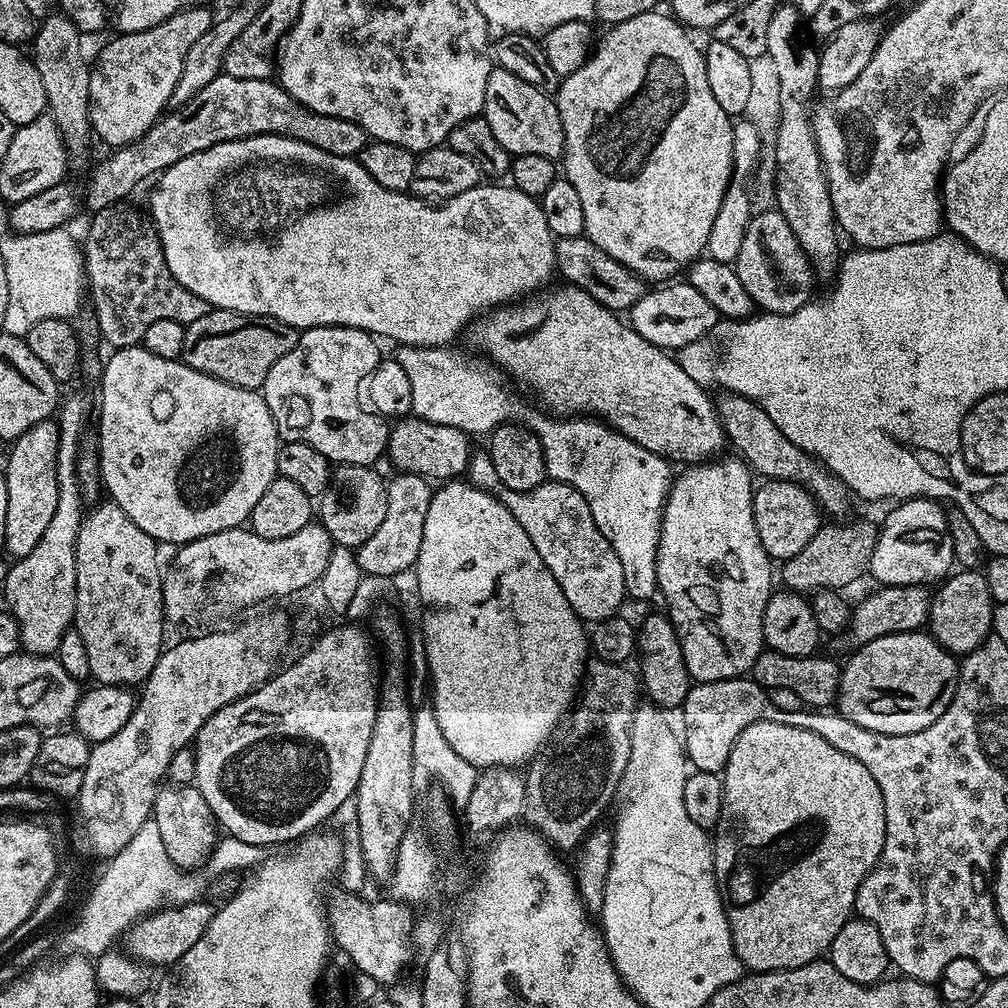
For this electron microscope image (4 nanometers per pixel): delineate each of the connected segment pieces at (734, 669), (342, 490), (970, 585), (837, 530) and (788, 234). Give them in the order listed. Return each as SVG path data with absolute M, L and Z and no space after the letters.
M728 454L723 458L713 458L707 463L688 466L684 473L677 475L672 481L672 488L668 491L668 501L664 504L664 516L660 520L660 537L656 550L656 569L658 570L658 592L664 595L666 615L671 620L674 630L678 634L678 642L682 646L682 658L686 662L689 677L696 682L709 680L734 680L743 677L753 666L760 653L765 651L764 631L762 630L762 614L766 602L774 591L774 564L762 546L762 538L758 538L758 526L752 517L752 497L754 495L753 473L747 464L735 455Z
M338 464L333 467L326 490L318 497L318 520L332 536L337 545L358 549L386 518L385 477L376 473L375 467L367 464Z
M972 568L965 572L956 570L932 592L932 602L926 613L926 628L946 651L963 658L988 639L993 631L993 611L992 595L983 571L976 569L975 572Z
M852 520L849 524L825 523L794 554L794 558L783 561L778 568L778 580L789 592L811 594L820 591L821 588L844 590L847 584L852 584L860 575L868 572L870 554L876 545L878 535L877 525L868 520Z
M757 211L753 215L746 230L746 238L742 238L742 250L738 250L734 267L738 282L742 282L746 294L750 294L752 301L759 307L761 304L765 313L775 312L785 316L813 299L812 264L806 258L798 238L794 238L794 230L790 230L786 218L782 218L778 211Z

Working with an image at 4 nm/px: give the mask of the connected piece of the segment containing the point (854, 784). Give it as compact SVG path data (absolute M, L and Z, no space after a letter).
M765 720L746 726L746 730L738 734L730 750L730 758L724 767L722 779L722 814L711 837L712 861L717 877L722 878L724 907L730 922L734 950L741 965L754 972L773 972L783 968L806 966L808 962L821 959L829 951L838 930L841 930L848 920L853 919L858 886L862 886L862 882L878 862L882 846L886 842L886 806L882 802L882 790L878 790L878 782L874 782L870 770L866 770L866 766L862 766L858 758L850 758L850 754L842 754L842 750L836 749L827 735L819 736L811 730L798 730L798 726L782 726L782 722Z

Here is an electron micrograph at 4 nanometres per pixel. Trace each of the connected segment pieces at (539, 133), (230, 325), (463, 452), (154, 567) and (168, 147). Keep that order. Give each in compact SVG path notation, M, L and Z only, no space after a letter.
M499 66L493 67L490 78L486 78L486 98L484 99L484 120L490 122L494 138L512 156L522 154L542 154L542 158L559 161L564 155L564 131L562 118L556 109L555 99L549 93L522 82L518 74Z
M212 308L198 322L187 325L184 330L184 345L179 359L186 366L210 374L227 384L253 390L263 389L270 366L278 362L298 342L300 332L286 322L278 322L272 316L247 316Z
M400 418L391 425L386 456L387 459L392 459L393 466L400 472L417 473L429 482L447 482L465 475L470 455L468 440L470 440L469 433L458 430L454 426L438 426L434 422L426 422L425 420Z
M97 503L84 512L76 539L76 614L74 630L82 634L82 646L90 657L91 679L96 684L121 686L143 685L154 670L161 652L166 647L164 626L166 619L163 606L162 566L156 561L157 541L138 530L134 522L116 504Z
M221 74L210 82L206 82L206 86L202 86L202 90L198 90L198 94L190 98L190 102L165 111L156 124L150 126L140 138L125 144L122 148L109 151L107 153L109 156L89 174L88 189L85 190L84 196L88 199L89 206L92 207L91 211L98 213L103 208L110 208L127 201L124 199L143 180L150 179L151 181L157 174L174 166L174 162L182 162L182 158L190 158L190 154L198 154L198 150L210 150L210 146L223 140L237 140L251 136L285 136L294 138L298 142L306 142L310 146L318 146L318 150L326 150L326 154L353 158L359 157L361 150L370 142L370 137L362 130L362 126L354 122L346 122L346 118L318 114L302 106L294 98L290 98L290 94L286 94L286 90L280 87L275 79L255 80L254 78L234 78Z

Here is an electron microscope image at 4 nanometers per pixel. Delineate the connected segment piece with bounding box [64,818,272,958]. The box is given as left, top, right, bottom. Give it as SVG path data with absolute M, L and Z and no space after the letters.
M149 818L146 822L142 822L142 826L138 826L134 838L130 838L130 842L126 842L126 846L122 846L122 850L118 850L118 854L111 856L105 863L108 865L105 866L104 873L97 878L96 885L89 890L88 897L84 900L84 909L81 910L80 917L76 920L76 928L69 930L64 944L72 948L68 950L73 953L89 958L100 957L104 952L109 951L115 945L112 943L116 938L120 934L122 936L127 933L137 920L157 911L161 906L192 904L195 900L205 899L210 886L219 883L221 877L239 873L238 870L255 869L257 865L267 861L271 855L271 849L267 845L242 842L241 839L225 835L217 841L206 863L192 871L181 870L166 854L166 846L162 846L162 834L158 834L158 822Z

